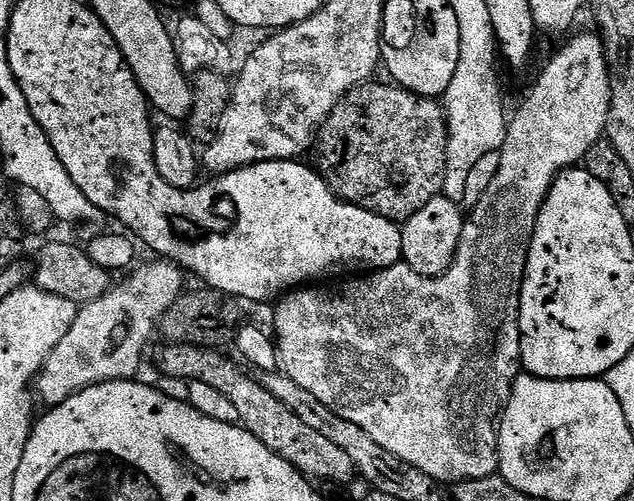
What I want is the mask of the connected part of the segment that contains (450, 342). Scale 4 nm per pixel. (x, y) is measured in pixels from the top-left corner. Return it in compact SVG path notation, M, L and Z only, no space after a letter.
M572 34L567 44L548 61L543 67L543 72L539 75L539 80L531 87L531 92L527 95L527 100L519 107L519 112L510 116L507 125L507 136L503 142L502 149L499 150L501 155L501 165L498 166L497 177L489 184L489 189L485 191L485 195L481 197L481 201L469 211L469 214L463 221L463 232L461 233L461 241L457 245L457 253L455 259L449 265L449 269L444 275L439 275L436 279L426 279L424 275L418 275L405 262L397 262L392 267L381 267L372 270L370 273L363 273L360 279L347 279L344 283L335 283L332 287L319 287L323 285L304 285L298 289L292 290L290 293L284 294L278 300L279 308L275 311L275 331L273 330L273 338L279 349L279 362L284 375L293 377L293 381L297 381L297 385L313 393L313 397L317 397L317 401L321 401L321 405L325 405L329 409L333 409L333 413L337 413L337 417L345 417L345 421L353 421L353 425L357 425L361 429L365 429L365 433L369 433L369 437L373 437L373 441L377 441L377 445L381 445L381 449L389 449L389 453L396 454L402 461L408 462L409 465L416 466L421 469L422 473L427 473L429 477L436 479L442 485L454 485L465 481L466 479L480 479L481 477L489 477L496 474L499 470L499 422L503 419L503 411L507 408L507 402L511 396L511 386L515 384L515 379L521 373L521 329L519 328L519 294L523 288L523 270L527 267L527 258L529 257L529 249L531 248L531 238L535 232L537 225L537 217L543 208L545 197L549 193L549 189L555 184L555 177L563 171L569 171L572 167L582 164L583 158L589 153L589 149L593 149L593 145L597 145L599 139L604 138L607 130L607 122L609 121L609 113L611 112L611 68L607 66L607 55L603 51L603 41L598 34L595 35L575 35Z

